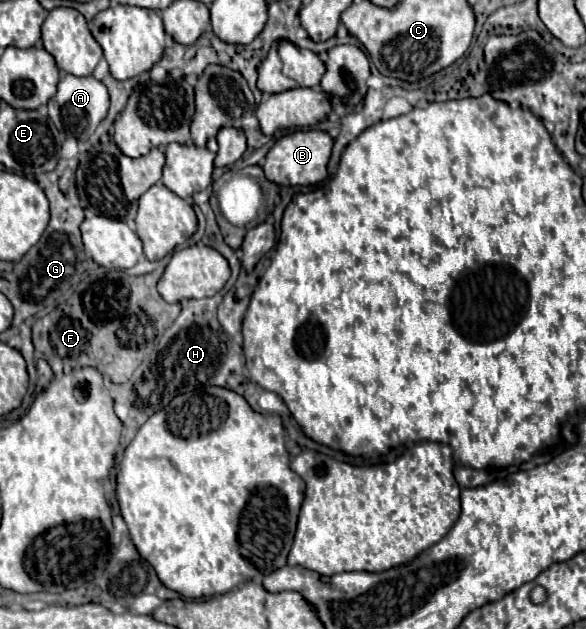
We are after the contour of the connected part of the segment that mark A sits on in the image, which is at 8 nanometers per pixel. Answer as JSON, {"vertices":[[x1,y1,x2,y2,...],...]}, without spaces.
{"vertices":[[64,75,58,83,58,93,48,101,48,117,58,127,60,133,86,141,98,127,98,123,108,113,108,91,104,83,96,81,94,77,76,77]]}

